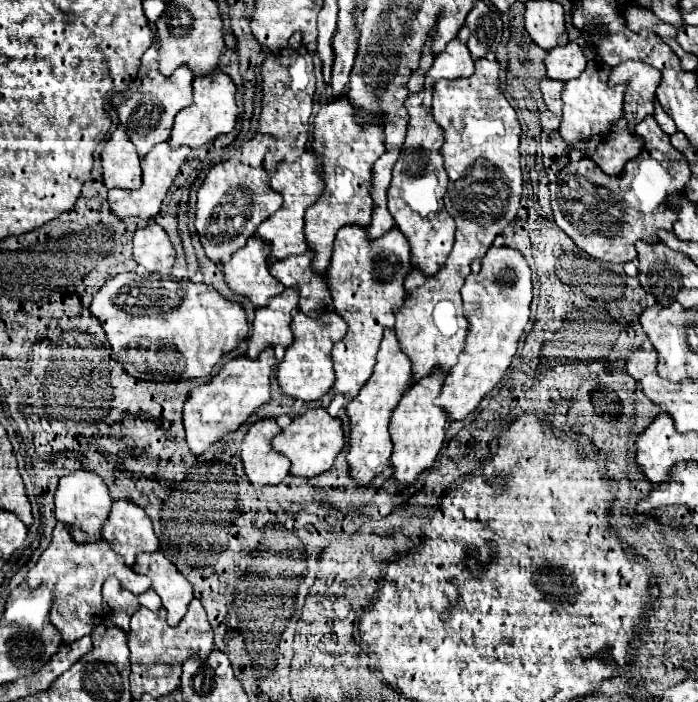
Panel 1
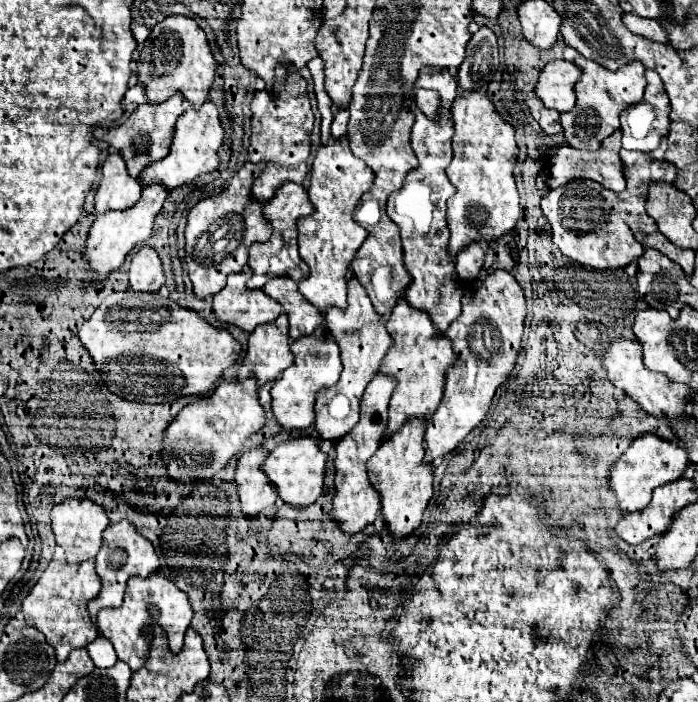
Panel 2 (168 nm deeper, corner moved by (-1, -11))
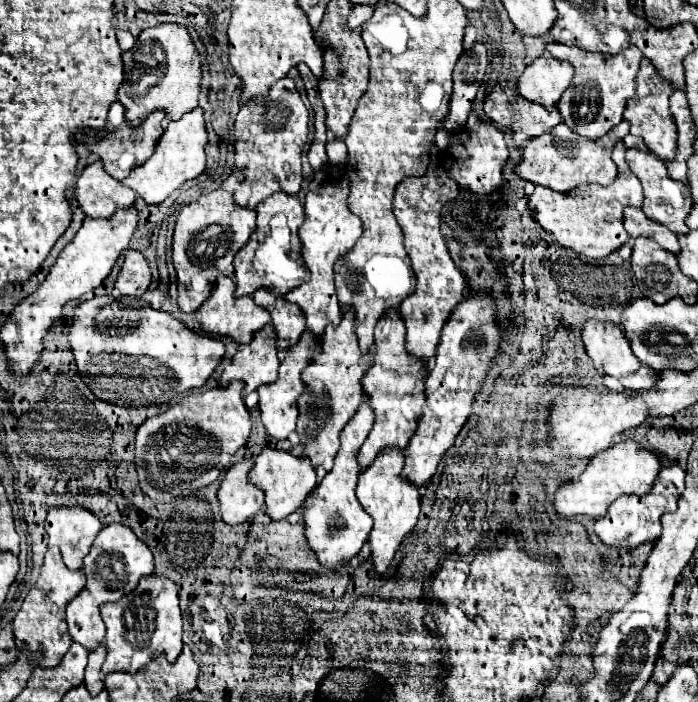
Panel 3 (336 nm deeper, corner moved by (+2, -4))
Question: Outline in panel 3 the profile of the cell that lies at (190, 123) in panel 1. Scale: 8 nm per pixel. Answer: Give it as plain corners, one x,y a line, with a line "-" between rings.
200,108
186,112
180,120
170,122
166,126
166,132
160,138
154,156
146,164
134,168
130,172
130,176
122,180
122,184
132,188
146,204
160,204
180,184
184,184
186,180
198,178
204,172
204,168
206,168
206,154
204,154
206,142
208,142
208,132
206,132
206,124
204,124
204,112

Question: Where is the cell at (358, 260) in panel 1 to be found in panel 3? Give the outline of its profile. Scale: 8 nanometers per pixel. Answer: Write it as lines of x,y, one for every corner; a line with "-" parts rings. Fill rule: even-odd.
344,316
338,326
332,324
330,328
326,328
322,336
322,354
314,356
314,360
310,360
310,366
304,368
302,382
306,386
306,392
296,400
300,412
296,432
300,436
300,446
304,448
302,456
310,458
314,468
324,466
326,472
332,470
334,456
340,446
338,436
364,402
360,378
370,368
370,362
370,354
362,356
358,352
358,342
354,340
354,316
-
310,404
314,404
312,410

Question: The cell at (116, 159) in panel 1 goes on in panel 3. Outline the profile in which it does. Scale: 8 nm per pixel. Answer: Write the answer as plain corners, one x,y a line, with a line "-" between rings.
98,162
86,166
80,174
74,196
82,212
90,218
112,218
118,208
132,208
136,202
136,192
112,176
106,176

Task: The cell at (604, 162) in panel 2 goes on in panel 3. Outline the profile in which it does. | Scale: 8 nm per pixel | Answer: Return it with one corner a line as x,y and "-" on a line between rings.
622,120
608,132
609,136
602,136
598,140
588,140
572,132
566,124
556,124
550,132
544,132
526,144
526,148
522,150
520,162
514,166
514,172
524,180
550,186
556,192
570,192
582,184
608,186
614,182
612,178
616,176
616,164
610,158
612,148
614,148
614,142
610,140
610,137
615,140
623,139
629,134
629,129
629,122

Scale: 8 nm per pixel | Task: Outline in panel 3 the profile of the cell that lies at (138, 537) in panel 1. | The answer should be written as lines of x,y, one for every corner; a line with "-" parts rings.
110,524
100,530
94,540
90,554
84,558
84,574
86,586
84,590
66,606
66,622
72,640
84,646
88,652
96,650
104,642
104,624
100,618
100,604
120,600
122,596
130,594
142,576
154,572
154,558
150,548
124,524

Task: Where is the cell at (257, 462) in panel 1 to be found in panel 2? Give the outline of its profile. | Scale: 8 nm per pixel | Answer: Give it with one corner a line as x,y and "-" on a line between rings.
265,445
251,447
239,457
237,463
235,481
241,499
241,511
247,517
263,513
267,507
275,505
279,497
277,487
273,487
273,483
269,481
269,477
265,477
265,471
261,469
261,463
267,459
267,453
269,451

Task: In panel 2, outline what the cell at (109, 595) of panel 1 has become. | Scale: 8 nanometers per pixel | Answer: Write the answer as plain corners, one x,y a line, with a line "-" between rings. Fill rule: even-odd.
151,573
145,579
131,577
129,583
127,583
127,589
125,589
123,605
119,609
103,607
97,613
97,627
99,627
101,635
107,637
113,643
113,647
117,651
117,657
121,661
125,661
131,667
131,671
137,671
139,667
144,665
147,653
149,653
149,639
145,639
141,635
141,627
145,627
145,623
149,623
149,621
159,621
163,625
163,629
167,631
171,651
177,653
183,647
183,635
185,635
185,629
191,623
191,617
193,617
193,609
191,609
187,593
183,593
173,581
169,581
161,573
-
149,603
153,603
153,605
157,605
161,609
159,619
151,619
147,615
147,605

